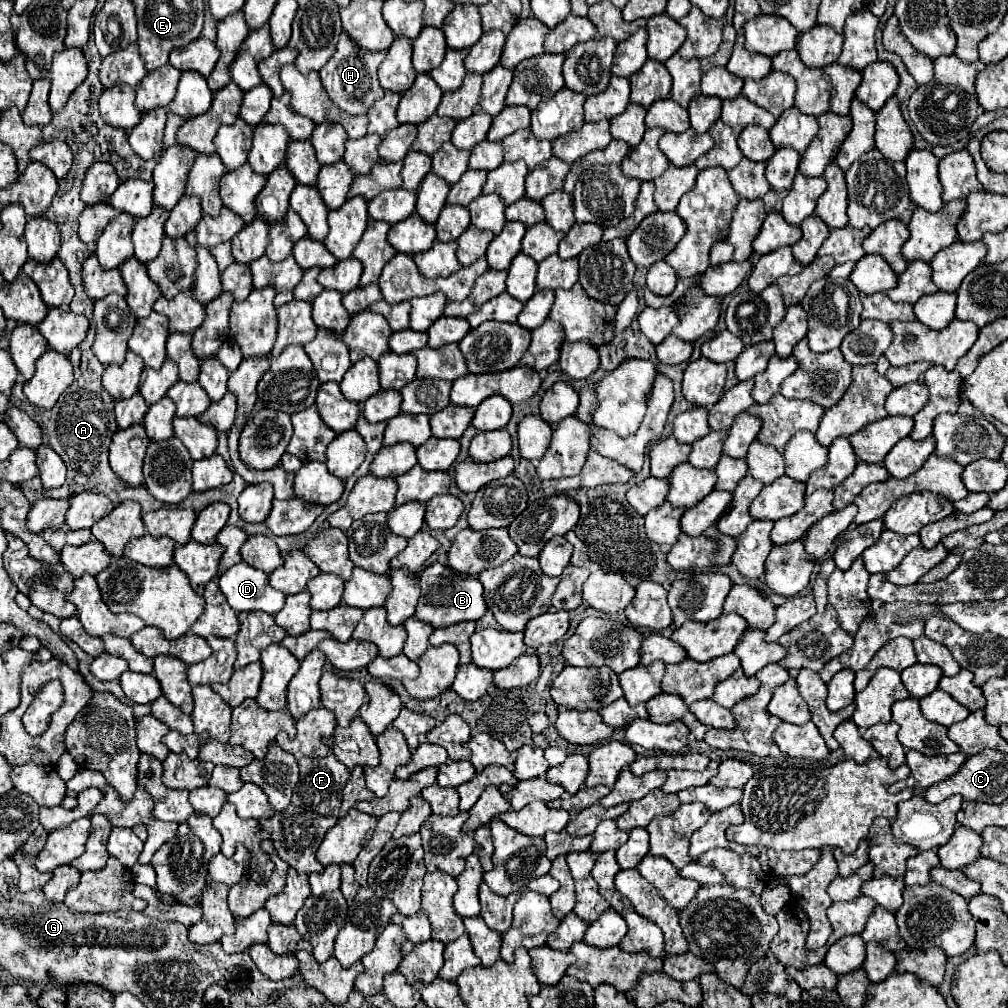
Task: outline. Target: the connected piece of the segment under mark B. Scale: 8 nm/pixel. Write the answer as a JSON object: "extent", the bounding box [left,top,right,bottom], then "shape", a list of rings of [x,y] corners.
{"extent":[415,563,487,629],"shape":[[[433,563],[421,573],[419,585],[421,585],[421,595],[419,595],[415,617],[421,619],[423,623],[429,623],[435,629],[447,627],[453,623],[461,623],[461,621],[477,621],[487,611],[487,605],[483,601],[481,581],[475,577],[461,579],[457,573],[453,573],[449,567],[441,563]]]}

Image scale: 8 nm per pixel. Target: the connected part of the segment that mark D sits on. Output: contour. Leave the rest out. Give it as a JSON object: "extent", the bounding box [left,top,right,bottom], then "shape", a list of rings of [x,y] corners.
{"extent":[219,563,285,613],"shape":[[[247,563],[233,565],[219,577],[219,589],[235,613],[265,611],[279,613],[285,605],[285,595],[269,585],[267,575]]]}

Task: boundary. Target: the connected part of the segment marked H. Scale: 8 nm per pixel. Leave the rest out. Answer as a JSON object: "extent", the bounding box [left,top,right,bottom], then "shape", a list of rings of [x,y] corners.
{"extent":[319,33,385,115],"shape":[[[343,33],[339,37],[339,43],[337,43],[337,49],[335,49],[333,57],[319,71],[323,87],[325,87],[331,103],[337,105],[341,111],[345,111],[349,115],[363,115],[363,113],[367,113],[367,109],[377,99],[381,99],[385,95],[385,91],[381,89],[379,81],[377,81],[377,69],[379,69],[379,65],[381,65],[383,59],[385,59],[385,53],[361,51],[347,37],[347,33]]]}

